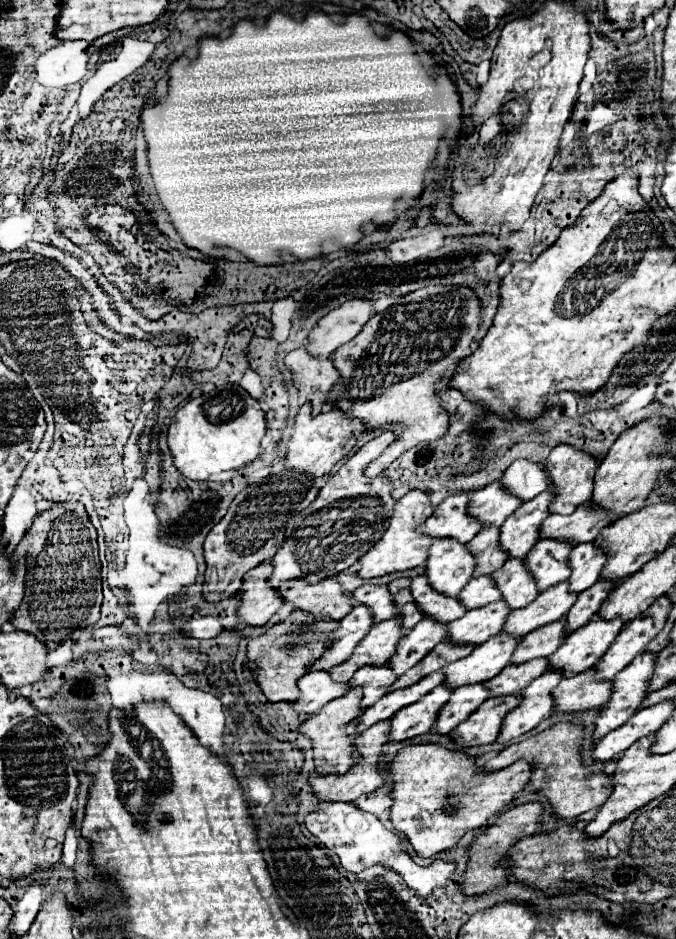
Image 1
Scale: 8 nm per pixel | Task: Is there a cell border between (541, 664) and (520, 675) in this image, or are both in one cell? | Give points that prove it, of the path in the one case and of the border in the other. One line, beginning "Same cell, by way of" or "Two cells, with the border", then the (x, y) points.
Same cell, by way of (530, 670)

